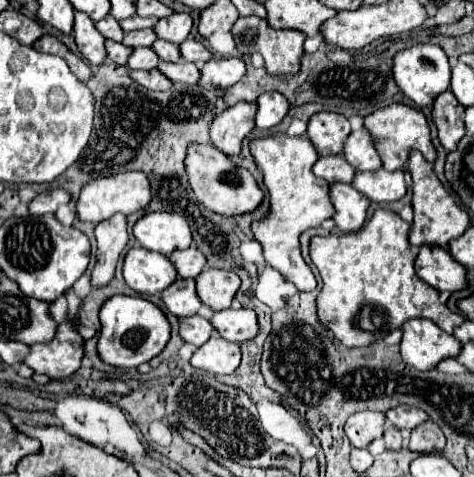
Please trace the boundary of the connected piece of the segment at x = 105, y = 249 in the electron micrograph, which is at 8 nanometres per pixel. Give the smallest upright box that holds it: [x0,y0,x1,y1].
[91,214,129,288]

